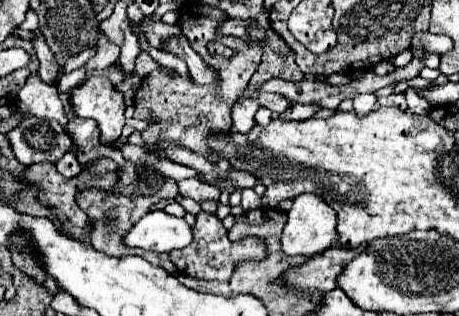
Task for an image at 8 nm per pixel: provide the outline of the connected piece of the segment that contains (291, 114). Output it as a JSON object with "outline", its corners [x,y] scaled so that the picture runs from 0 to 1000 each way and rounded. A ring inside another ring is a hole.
{"outline":[[[636,329],[627,342],[627,354],[614,354],[606,373],[619,373],[619,380],[671,380],[693,348],[702,348],[697,329]]]}

